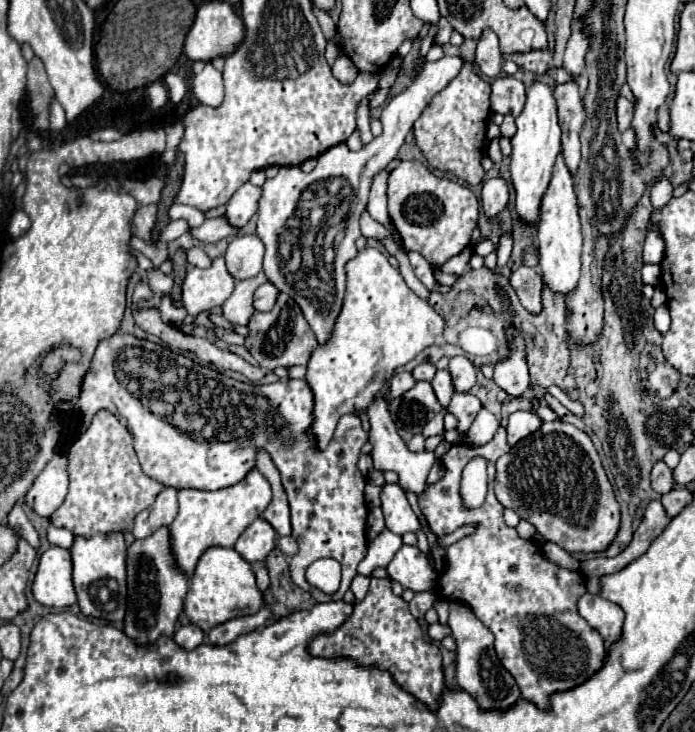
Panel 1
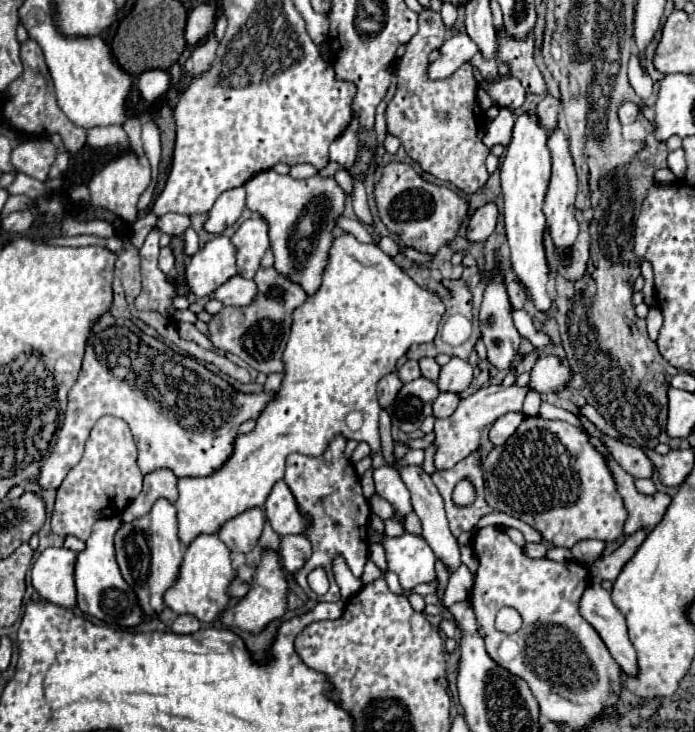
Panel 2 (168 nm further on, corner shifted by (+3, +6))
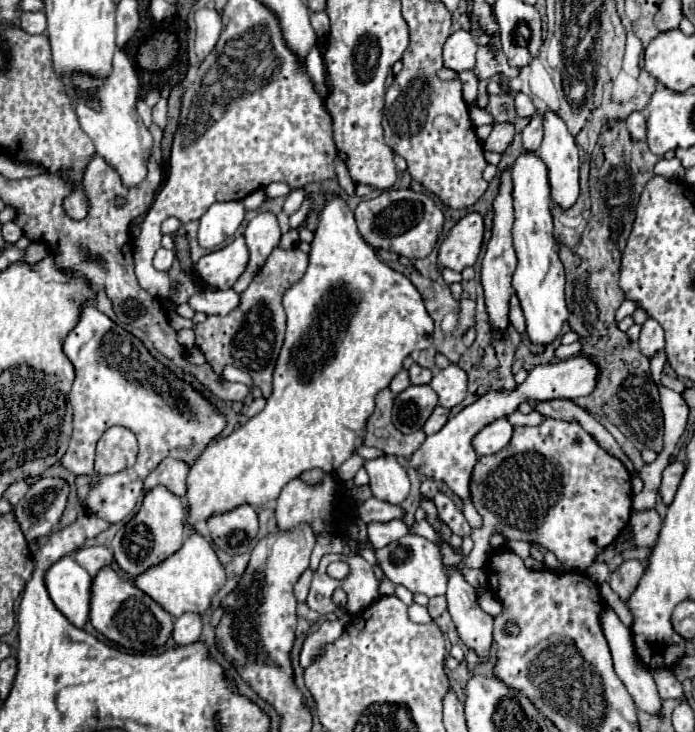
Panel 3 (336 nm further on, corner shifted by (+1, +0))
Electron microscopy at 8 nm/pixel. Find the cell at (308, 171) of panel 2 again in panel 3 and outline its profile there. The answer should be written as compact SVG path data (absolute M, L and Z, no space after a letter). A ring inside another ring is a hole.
M303 189L292 190L285 200L283 211L288 215L293 215L301 206L305 197Z

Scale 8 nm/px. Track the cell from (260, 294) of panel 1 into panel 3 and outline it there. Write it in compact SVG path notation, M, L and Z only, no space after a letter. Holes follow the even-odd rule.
M234 289L198 291L188 301L188 305L194 311L202 311L206 315L228 315L232 309L238 307L238 303L240 303L240 295Z

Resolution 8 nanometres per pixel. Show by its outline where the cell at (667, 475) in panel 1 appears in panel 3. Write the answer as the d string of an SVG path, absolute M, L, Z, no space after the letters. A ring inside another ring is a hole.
M552 399L552 401L542 401L536 405L536 411L540 411L542 415L546 417L552 417L552 419L560 419L560 421L576 421L578 425L582 425L594 439L596 443L606 449L610 455L614 455L616 459L622 461L622 465L628 469L628 473L632 475L636 469L634 469L634 463L630 461L630 457L620 449L620 445L614 441L614 437L606 431L604 425L600 425L586 409L578 407L576 403L572 401L566 401L566 399Z

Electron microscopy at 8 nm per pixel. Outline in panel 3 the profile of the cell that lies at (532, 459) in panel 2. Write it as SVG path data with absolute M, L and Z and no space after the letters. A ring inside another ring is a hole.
M550 417L538 427L516 427L512 441L502 451L480 457L472 473L470 491L472 503L482 515L484 525L472 529L470 537L474 539L474 549L464 561L468 569L486 563L490 555L490 535L500 533L504 539L520 539L552 551L568 571L586 571L596 553L608 547L624 531L632 513L632 487L626 467L616 457L608 455L590 433L578 427L578 423Z

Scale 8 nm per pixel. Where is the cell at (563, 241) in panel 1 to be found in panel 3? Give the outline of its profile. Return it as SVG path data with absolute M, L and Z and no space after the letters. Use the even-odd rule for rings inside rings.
M546 111L544 113L544 141L538 149L538 155L544 159L546 167L548 167L548 179L550 179L550 189L552 189L552 203L556 207L562 207L562 209L570 209L576 199L578 199L578 167L580 167L580 161L578 161L578 147L574 143L574 137L568 133L564 121L552 113L552 111Z

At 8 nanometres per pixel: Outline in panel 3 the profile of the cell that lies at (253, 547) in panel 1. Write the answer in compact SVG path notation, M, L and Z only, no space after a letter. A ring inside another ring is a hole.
M242 505L234 511L214 515L208 519L208 529L218 549L232 555L246 553L248 545L254 541L258 533L256 509L250 505Z

